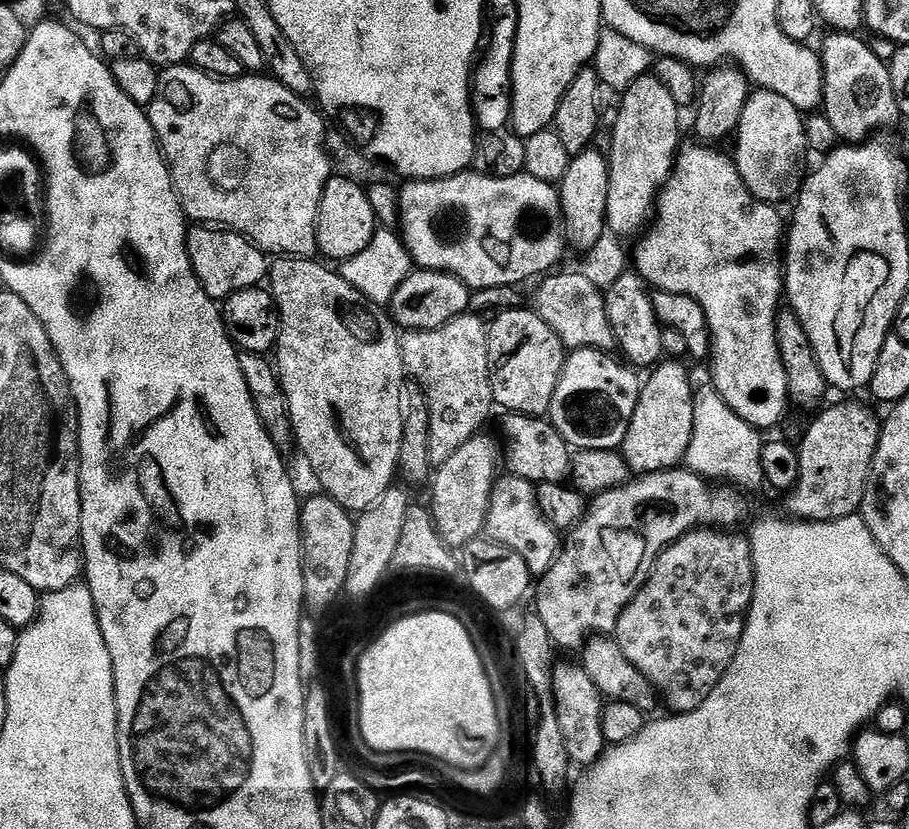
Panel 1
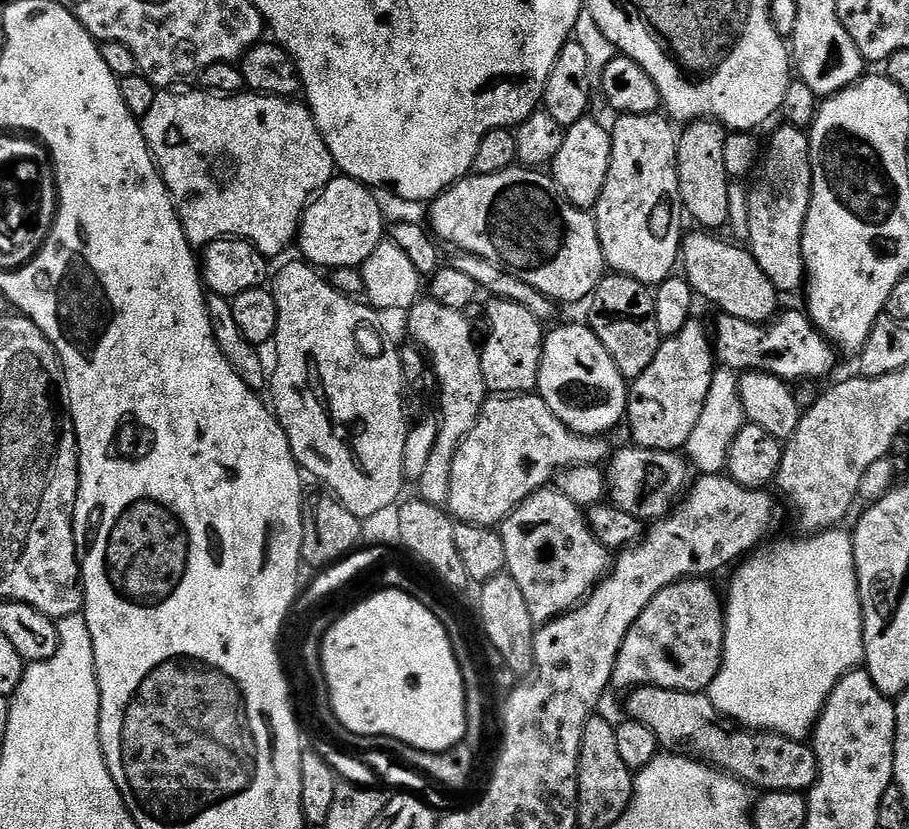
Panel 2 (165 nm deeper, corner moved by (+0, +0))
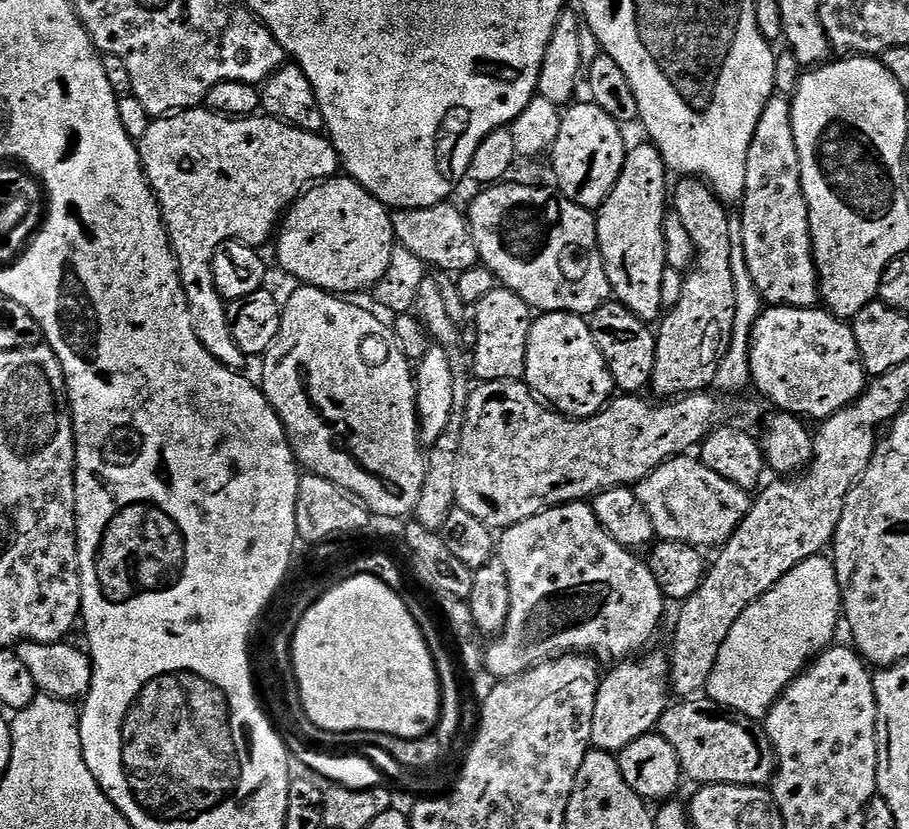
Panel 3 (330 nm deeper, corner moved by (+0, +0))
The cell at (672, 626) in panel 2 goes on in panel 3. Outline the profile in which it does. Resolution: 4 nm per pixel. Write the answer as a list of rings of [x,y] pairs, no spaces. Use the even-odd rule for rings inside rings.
[[[648,656],[644,661],[629,658],[615,667],[609,676],[601,679],[600,692],[596,695],[596,726],[592,733],[592,744],[604,751],[619,754],[623,748],[630,746],[630,742],[649,735],[659,725],[670,703],[670,660],[664,656]]]

